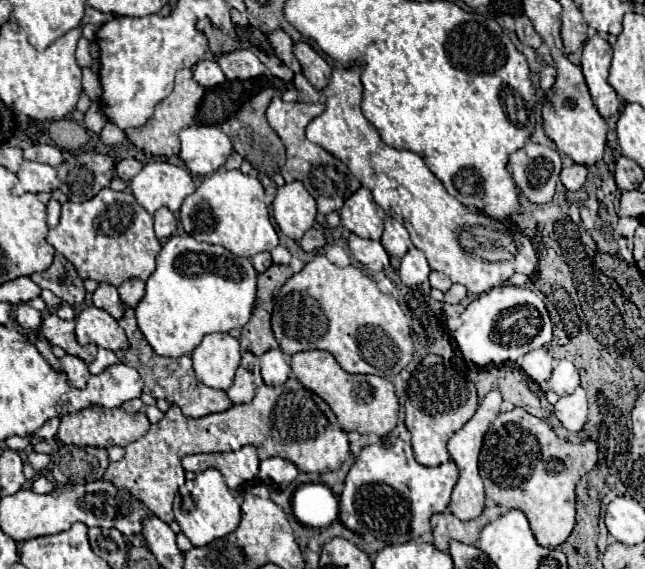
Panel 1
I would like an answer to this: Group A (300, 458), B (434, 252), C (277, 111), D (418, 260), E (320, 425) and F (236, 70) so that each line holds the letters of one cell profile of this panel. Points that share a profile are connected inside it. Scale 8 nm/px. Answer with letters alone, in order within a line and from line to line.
A E
B
C
D
F

